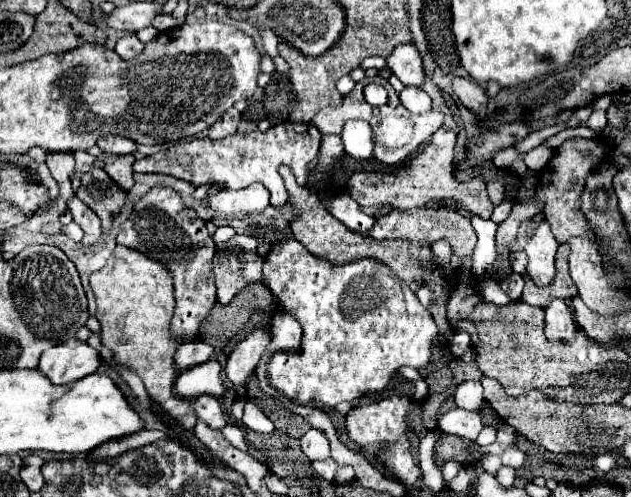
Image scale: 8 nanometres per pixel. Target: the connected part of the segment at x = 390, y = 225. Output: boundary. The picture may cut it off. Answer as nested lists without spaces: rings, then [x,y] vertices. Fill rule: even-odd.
[[[415,208],[409,212],[391,210],[375,220],[375,224],[369,228],[367,236],[377,238],[377,240],[383,240],[383,238],[407,238],[407,240],[427,240],[427,242],[449,240],[451,248],[457,252],[459,258],[471,256],[473,248],[475,248],[475,230],[473,230],[469,218],[465,218],[463,214],[459,214],[453,208]]]

